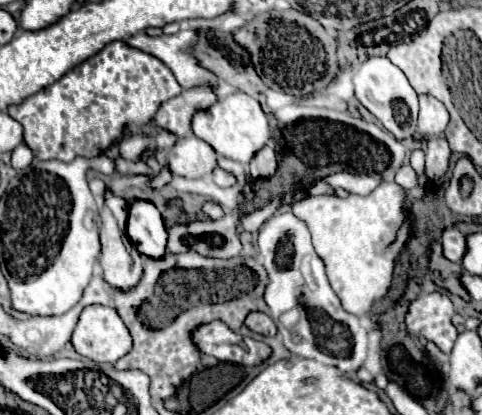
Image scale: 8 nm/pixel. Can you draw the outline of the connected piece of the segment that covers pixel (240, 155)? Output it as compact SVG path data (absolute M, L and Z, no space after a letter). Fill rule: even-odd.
M245 92L229 94L225 100L215 102L209 110L197 112L197 116L193 116L193 132L197 138L213 146L217 154L241 164L247 164L271 138L269 122L265 112L261 110L261 104Z

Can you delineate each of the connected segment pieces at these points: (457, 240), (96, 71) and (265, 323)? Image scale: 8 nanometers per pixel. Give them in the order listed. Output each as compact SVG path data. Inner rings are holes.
M447 228L441 234L441 246L443 246L443 256L447 260L461 262L461 256L465 254L465 234L455 228Z
M111 42L101 52L69 70L61 80L43 88L41 92L29 96L21 106L9 106L7 114L23 126L23 142L33 150L37 160L63 160L71 162L77 156L95 158L105 152L115 142L137 134L157 112L157 108L165 102L181 94L181 86L177 84L173 72L161 64L161 60L153 60L153 56L145 56L145 52L137 52L137 48L125 48L125 42Z
M251 312L245 320L245 326L257 334L263 334L263 336L275 336L277 334L277 326L273 324L273 320L263 314L263 312Z

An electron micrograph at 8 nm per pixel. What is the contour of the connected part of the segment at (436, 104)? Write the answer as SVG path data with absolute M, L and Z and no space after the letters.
M429 94L419 96L421 112L419 112L419 132L427 136L439 136L449 124L449 112L445 104Z

